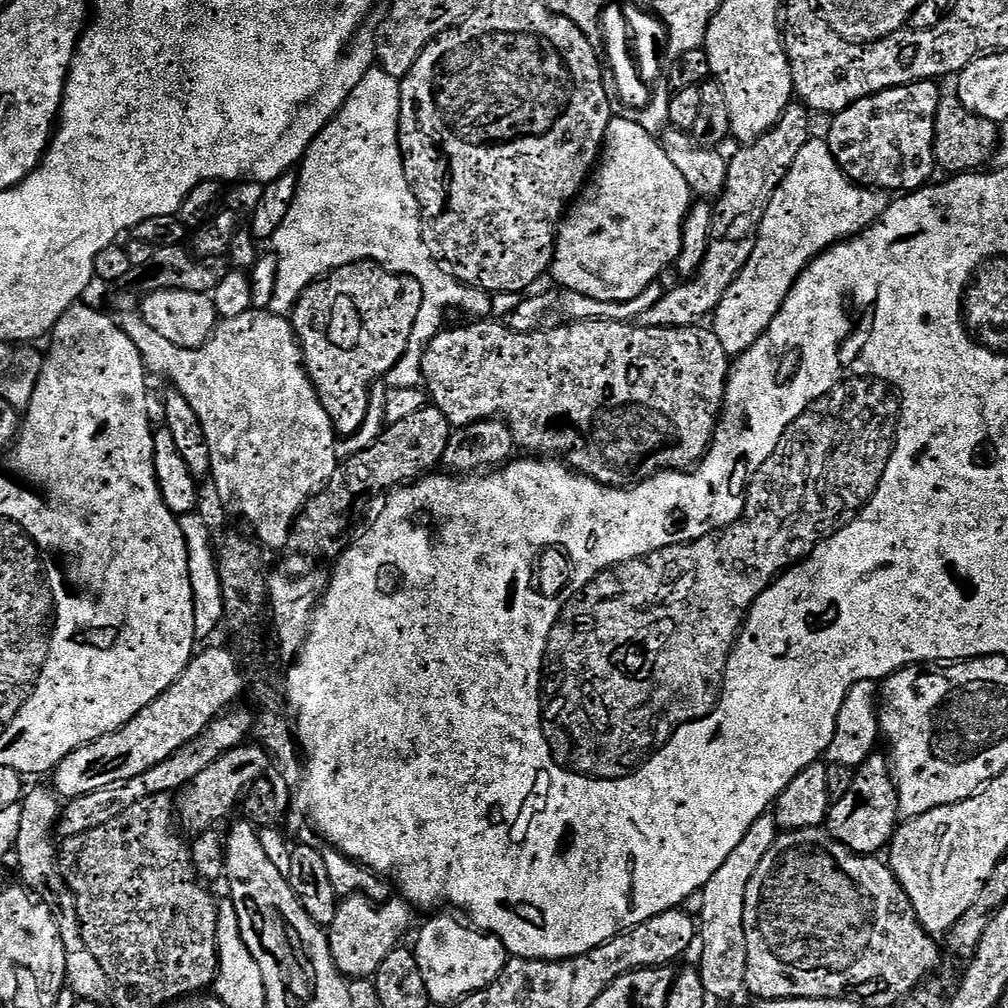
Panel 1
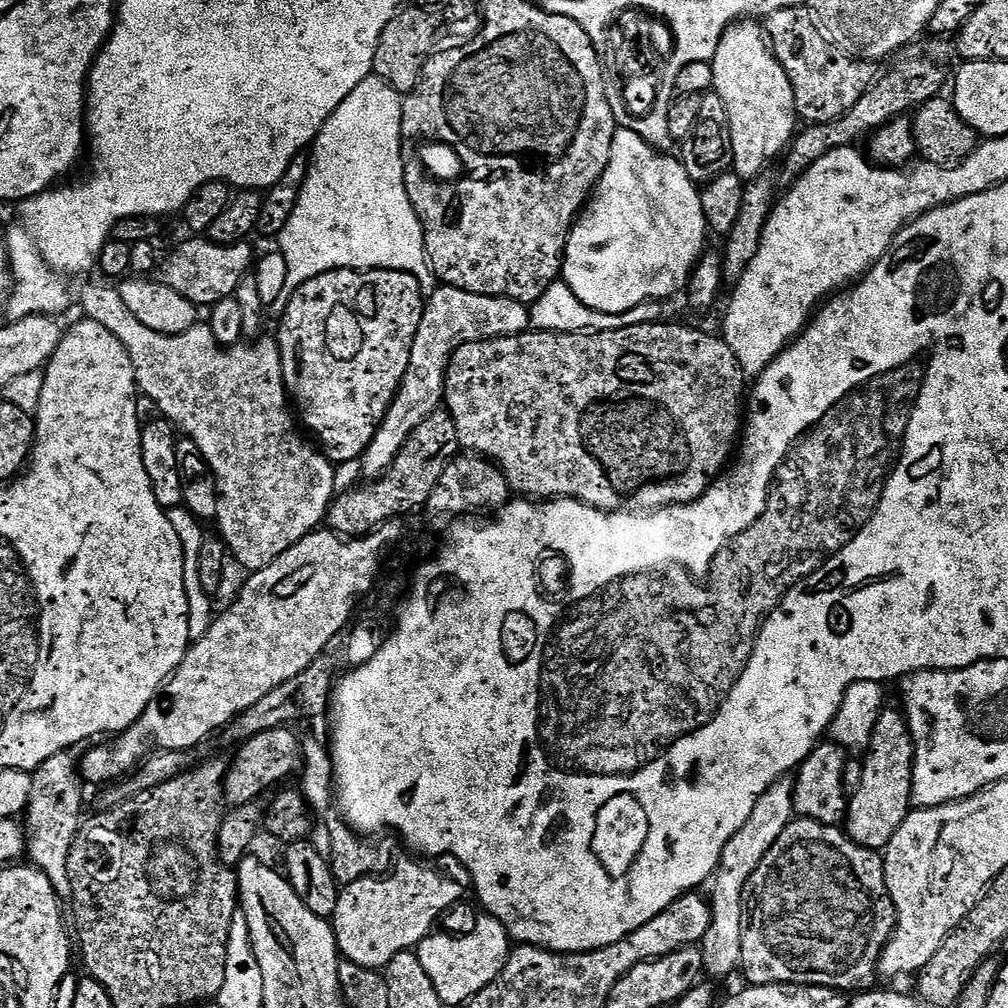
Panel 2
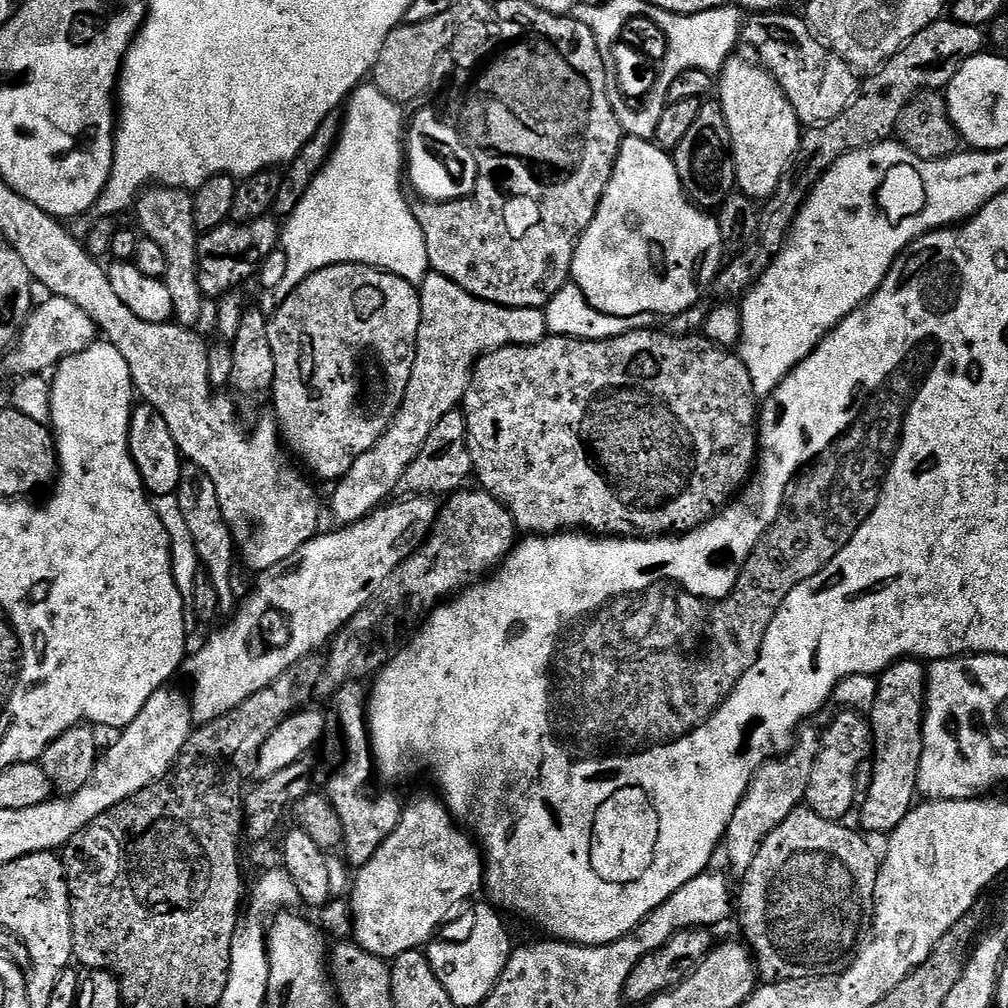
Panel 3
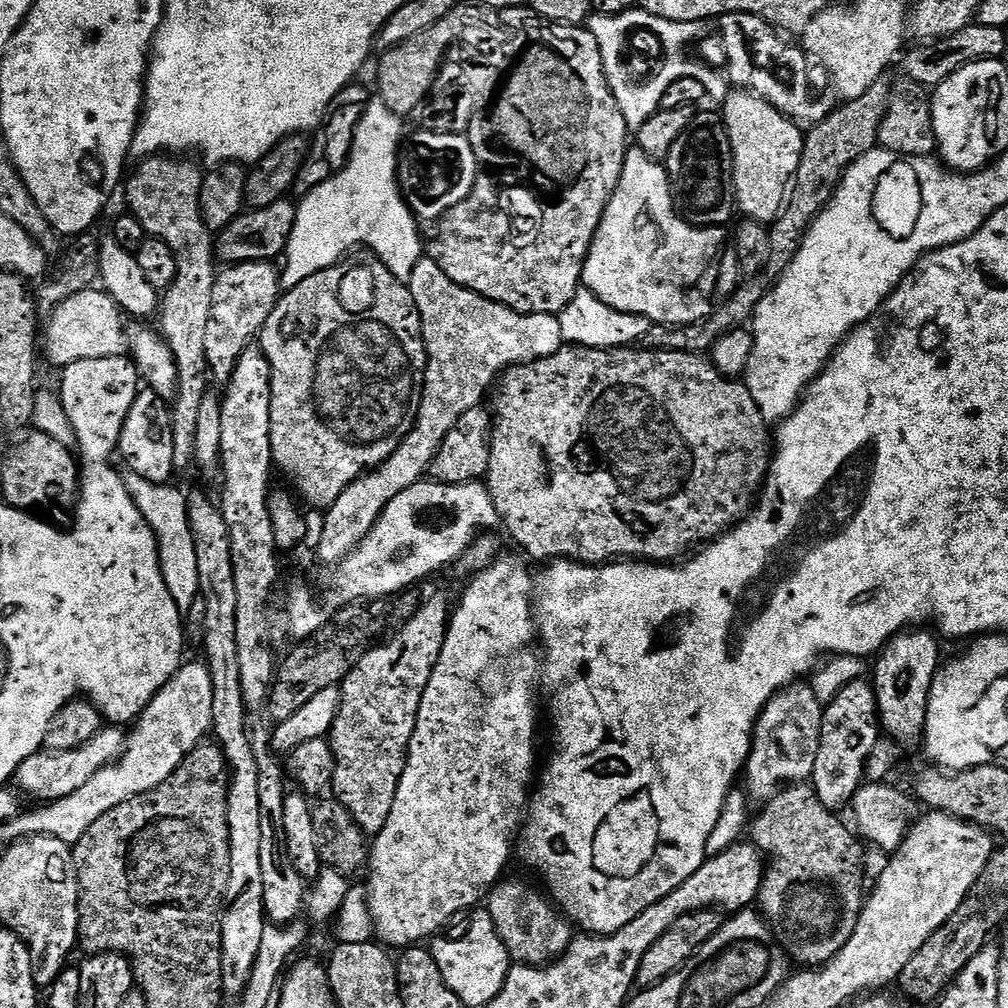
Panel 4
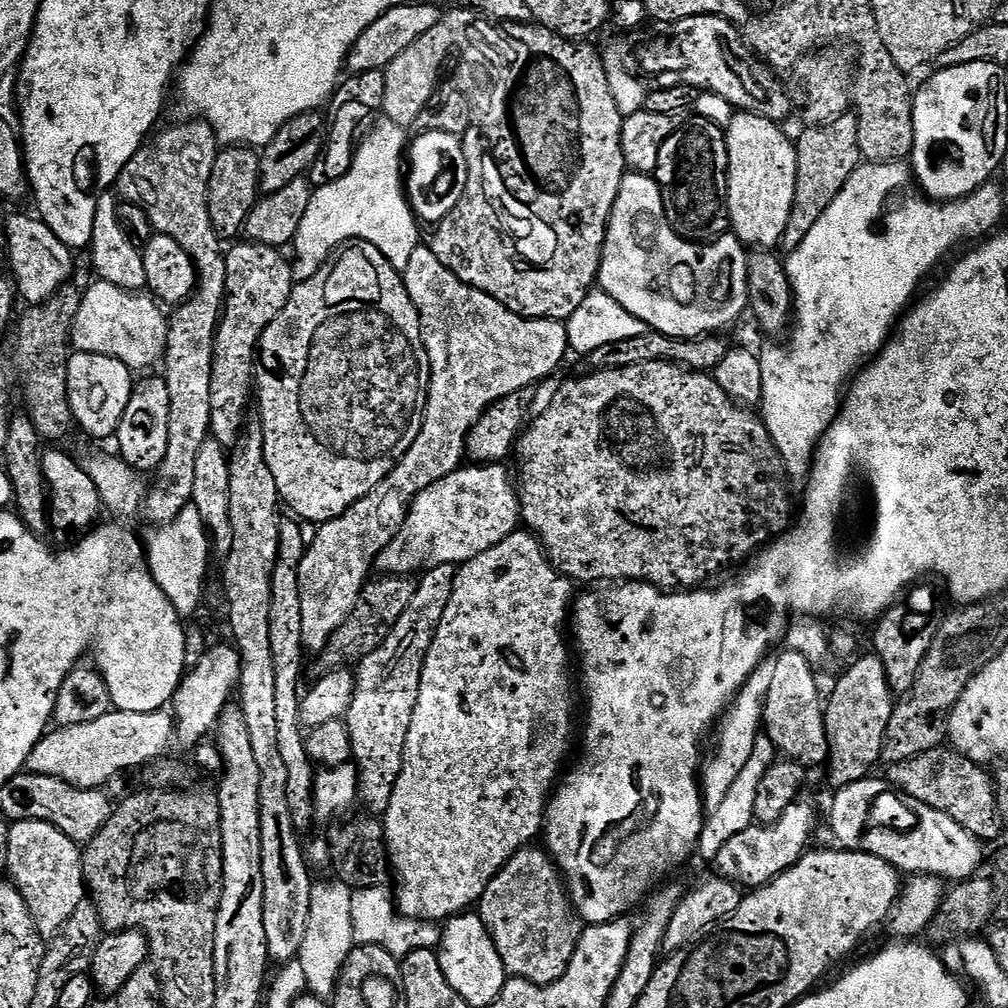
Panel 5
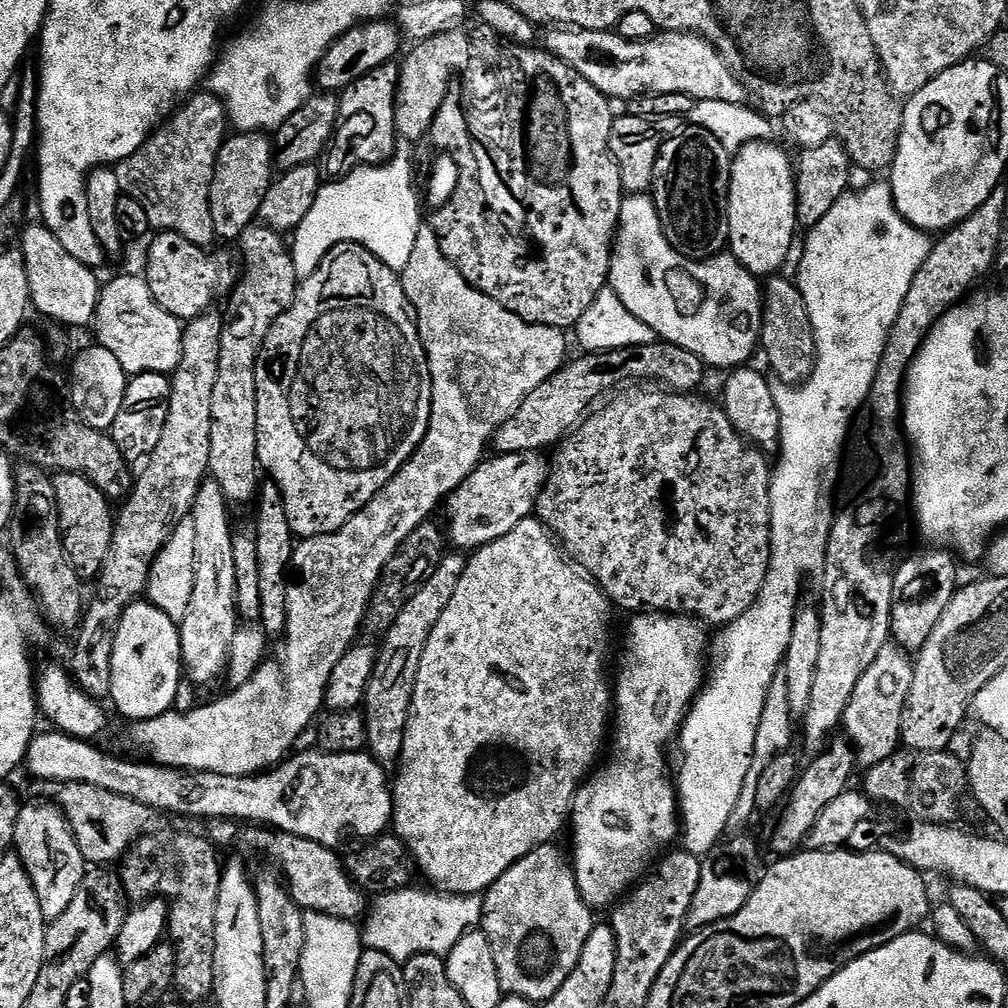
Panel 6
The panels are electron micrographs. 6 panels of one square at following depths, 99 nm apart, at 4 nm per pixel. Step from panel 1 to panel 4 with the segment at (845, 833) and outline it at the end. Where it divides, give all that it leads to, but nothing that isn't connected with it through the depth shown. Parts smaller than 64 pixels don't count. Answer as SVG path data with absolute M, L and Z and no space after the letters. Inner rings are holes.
M916 626L911 630L905 630L893 639L888 641L880 649L875 657L876 669L874 667L870 672L870 683L876 690L876 710L880 714L880 727L891 739L895 740L901 746L907 746L921 739L926 726L926 714L928 713L928 699L930 690L937 672L942 667L940 660L940 644L935 631L927 632L929 629L924 626Z

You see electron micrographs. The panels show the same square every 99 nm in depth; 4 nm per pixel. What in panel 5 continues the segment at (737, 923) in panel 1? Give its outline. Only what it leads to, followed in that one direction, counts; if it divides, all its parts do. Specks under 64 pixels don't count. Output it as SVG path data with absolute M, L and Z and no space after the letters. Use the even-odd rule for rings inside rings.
M791 648L785 651L774 662L774 677L764 704L763 727L767 738L773 741L785 759L807 768L821 767L828 760L829 738L825 728L824 700L822 696L820 698L816 680L817 673L802 652Z

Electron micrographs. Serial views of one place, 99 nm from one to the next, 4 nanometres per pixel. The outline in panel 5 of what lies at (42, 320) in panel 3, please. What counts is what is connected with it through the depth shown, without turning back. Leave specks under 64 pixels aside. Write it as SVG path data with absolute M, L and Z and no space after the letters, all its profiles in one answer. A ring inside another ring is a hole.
M97 279L84 289L78 314L72 323L70 344L75 351L118 358L127 368L139 370L159 361L168 346L165 309L151 295L124 292L110 282Z

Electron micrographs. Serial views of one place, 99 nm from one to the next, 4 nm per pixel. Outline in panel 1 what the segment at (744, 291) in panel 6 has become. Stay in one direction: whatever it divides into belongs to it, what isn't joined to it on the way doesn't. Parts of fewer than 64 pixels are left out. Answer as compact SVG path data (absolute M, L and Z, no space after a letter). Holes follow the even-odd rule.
M613 115L604 135L604 147L598 163L588 183L581 188L580 195L576 197L564 219L560 221L560 227L556 234L556 255L552 262L550 276L553 276L569 293L577 292L579 295L590 297L590 299L598 299L608 303L622 303L634 299L642 294L647 287L655 285L660 280L659 276L667 268L669 271L675 265L682 246L684 219L688 217L688 209L692 207L693 203L694 197L692 191L686 186L686 178L682 178L681 172L674 167L674 162L670 162L670 158L666 158L666 150L660 145L659 139L653 133L644 130L638 122L629 119L627 115Z

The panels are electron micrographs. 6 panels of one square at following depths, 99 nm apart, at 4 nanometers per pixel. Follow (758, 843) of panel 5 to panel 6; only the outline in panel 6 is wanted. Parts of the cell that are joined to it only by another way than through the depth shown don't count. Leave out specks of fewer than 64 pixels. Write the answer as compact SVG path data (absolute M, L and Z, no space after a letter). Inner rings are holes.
M847 739L835 740L813 759L816 761L805 772L803 769L799 773L798 779L792 785L786 800L788 805L772 832L772 848L780 852L776 854L795 853L807 841L808 831L814 826L818 814L822 814L822 810L826 810L826 806L830 806L830 802L834 802L834 798L838 798L838 794L842 794L851 785L848 783L852 780L852 770L856 770L858 766L856 750Z

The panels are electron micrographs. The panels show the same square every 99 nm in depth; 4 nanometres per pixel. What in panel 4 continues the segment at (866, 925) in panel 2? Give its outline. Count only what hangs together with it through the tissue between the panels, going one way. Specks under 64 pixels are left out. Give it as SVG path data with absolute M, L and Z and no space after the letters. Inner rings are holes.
M803 782L803 783L793 783L791 786L785 787L783 790L779 791L775 797L773 797L772 800L769 800L767 803L763 805L759 810L761 810L760 813L757 814L755 813L754 819L751 821L750 824L750 840L751 843L755 844L757 848L760 849L761 852L764 853L766 857L766 867L764 870L764 880L760 884L760 894L758 897L758 908L759 911L762 913L763 917L765 920L768 921L769 924L772 925L772 931L776 933L779 941L781 944L784 945L784 951L788 953L789 957L793 961L796 960L798 963L800 963L800 966L823 966L828 963L829 960L833 960L835 956L842 950L842 946L846 946L846 942L850 942L850 938L854 934L854 930L858 926L858 918L860 917L860 911L864 909L864 902L866 899L866 884L864 888L864 848L865 845L861 843L861 841L858 839L857 833L853 831L851 827L850 829L847 828L846 825L843 824L842 821L839 820L837 813L833 811L831 808L827 808L826 806L822 806L822 802L818 798L818 794L816 793L815 790L813 790L811 783L808 782Z

